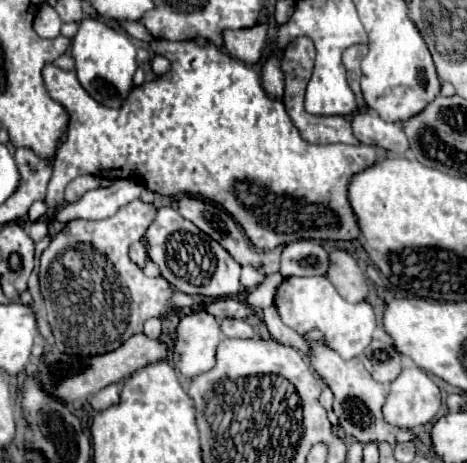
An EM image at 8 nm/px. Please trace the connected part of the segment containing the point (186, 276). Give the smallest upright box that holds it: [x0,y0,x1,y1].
[128,207,240,299]

